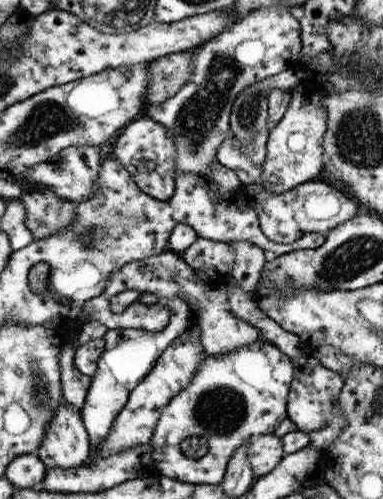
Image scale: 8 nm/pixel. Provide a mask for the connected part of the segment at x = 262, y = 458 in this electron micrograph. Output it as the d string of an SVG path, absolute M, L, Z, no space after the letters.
M274 434L254 435L249 440L247 459L253 475L264 477L274 470L285 455L281 437Z

